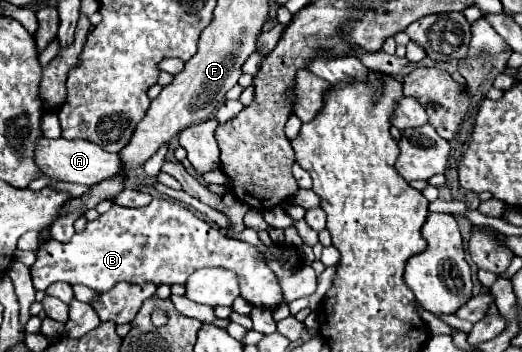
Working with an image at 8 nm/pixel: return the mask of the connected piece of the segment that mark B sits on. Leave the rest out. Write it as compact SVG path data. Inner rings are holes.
M153 199L141 209L127 209L113 203L107 213L87 223L87 229L75 233L71 241L49 241L37 251L37 261L31 267L31 281L37 291L43 291L57 281L109 291L117 281L153 281L155 285L187 283L187 277L201 267L227 267L235 271L241 285L241 297L255 307L273 309L283 303L275 273L253 245L221 235L219 229L193 215L179 201L169 199Z

